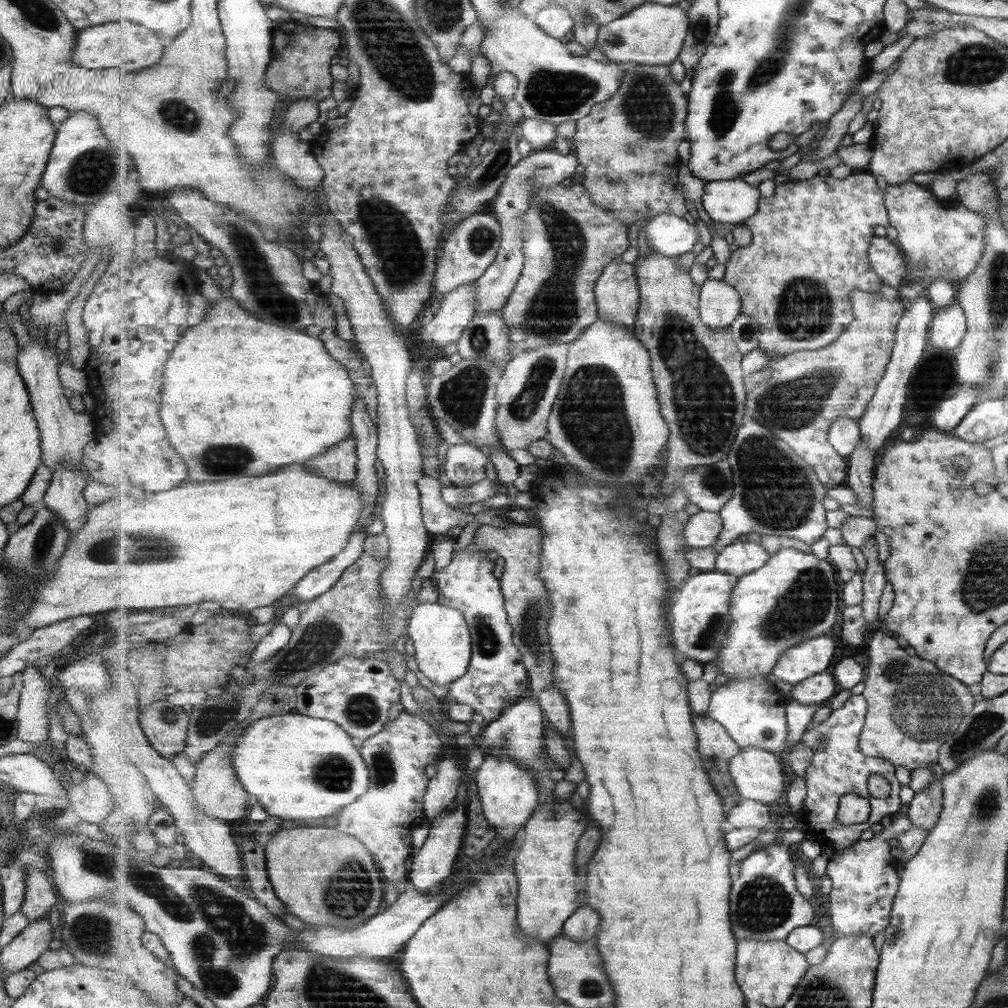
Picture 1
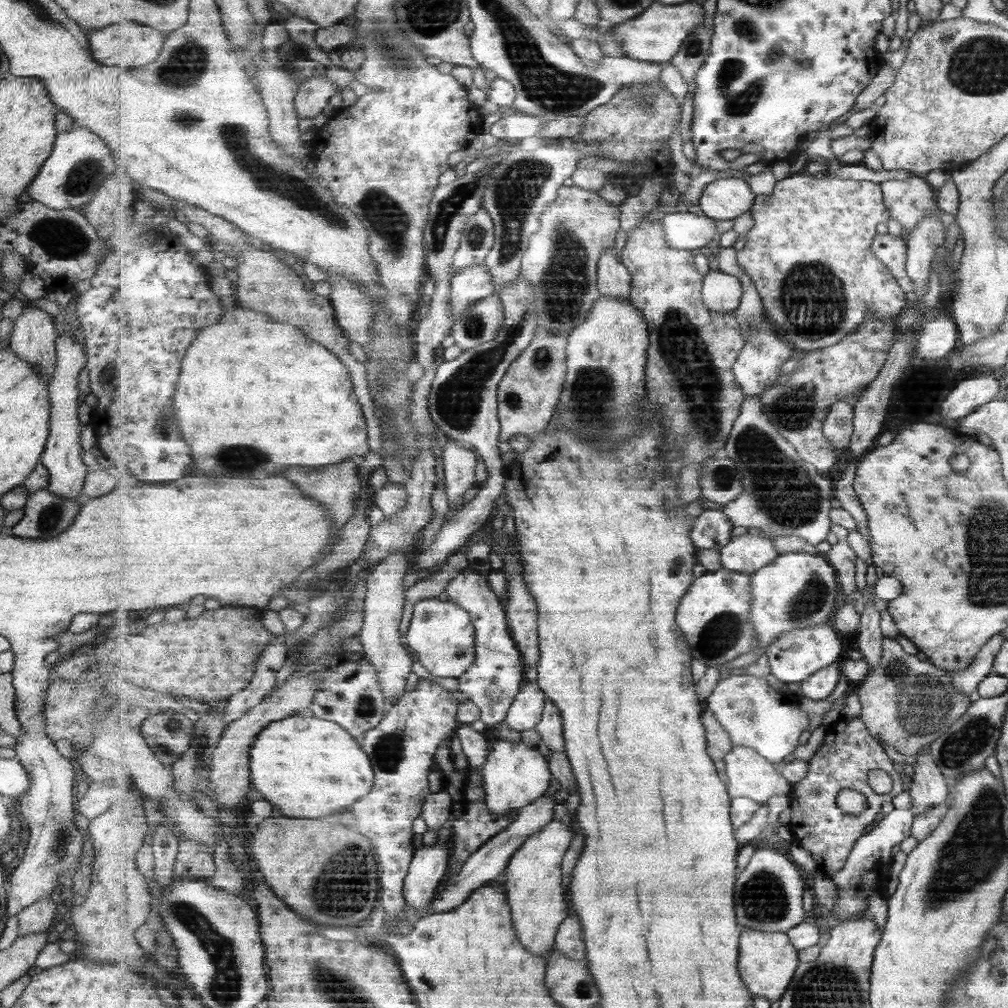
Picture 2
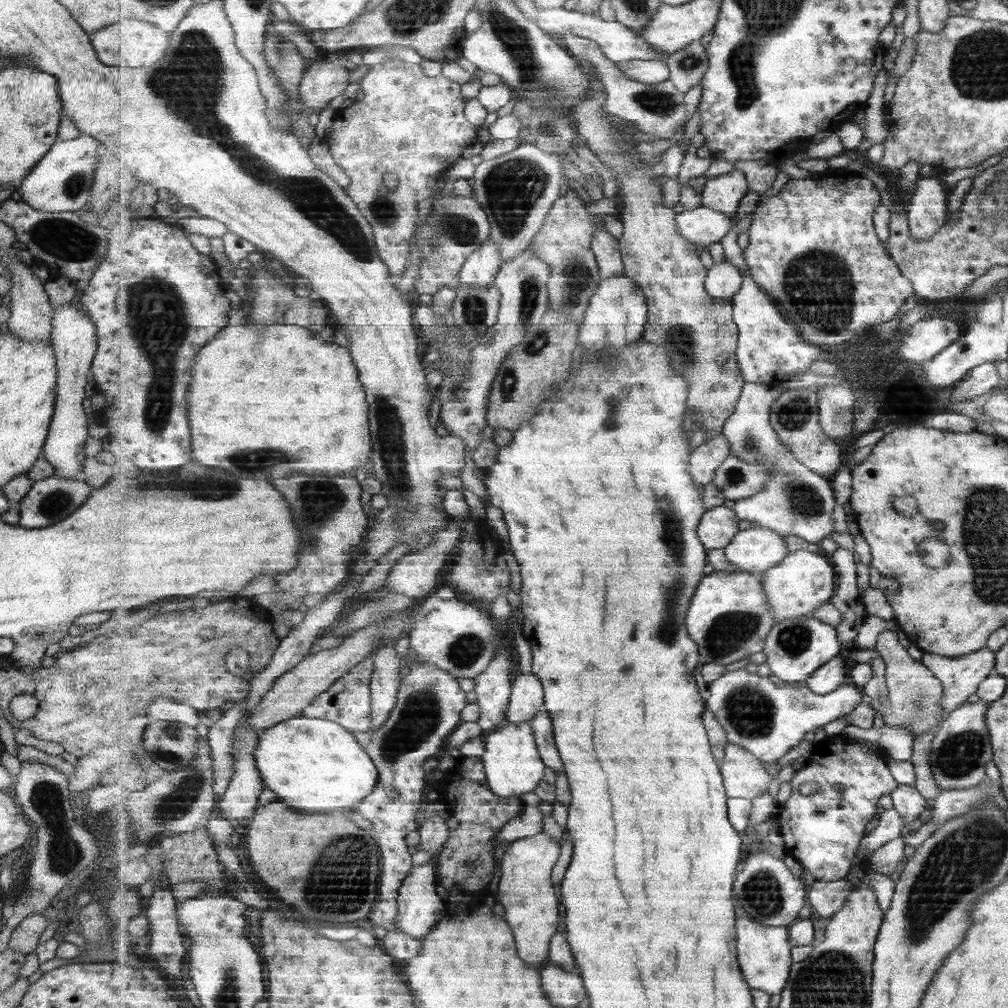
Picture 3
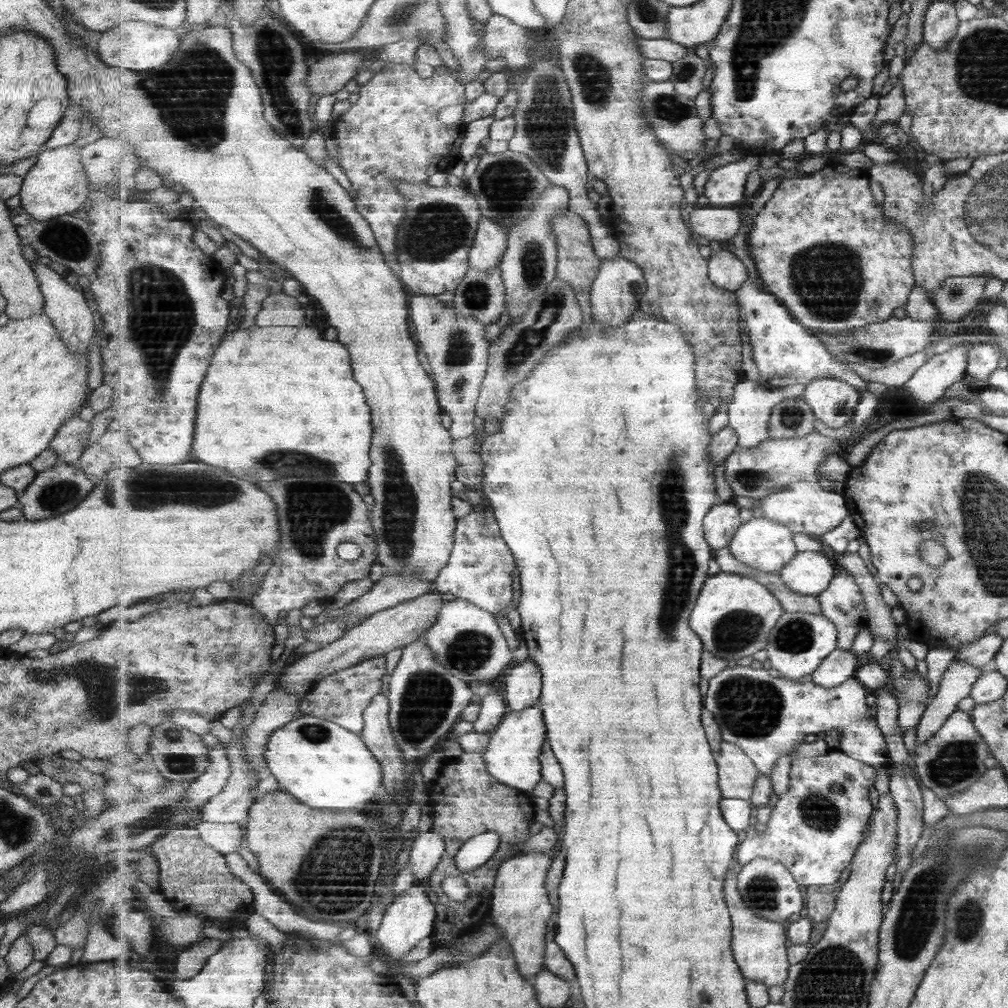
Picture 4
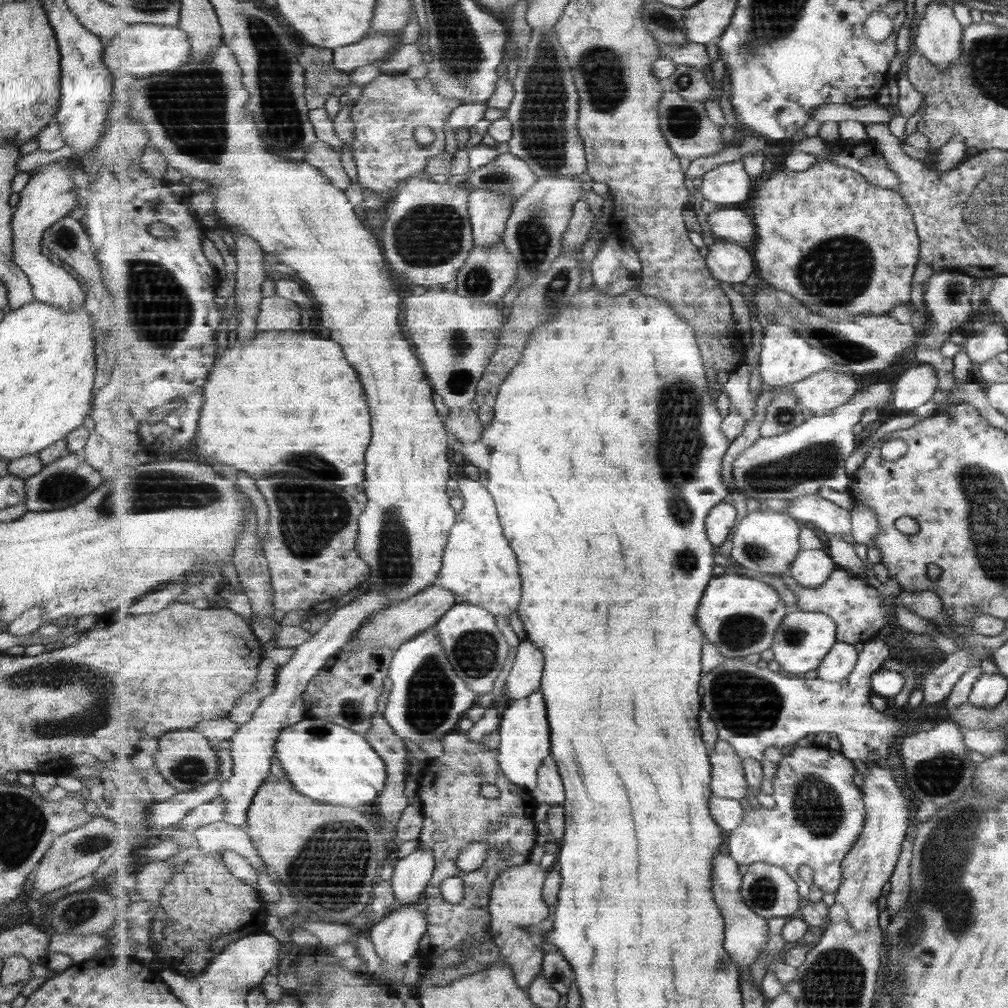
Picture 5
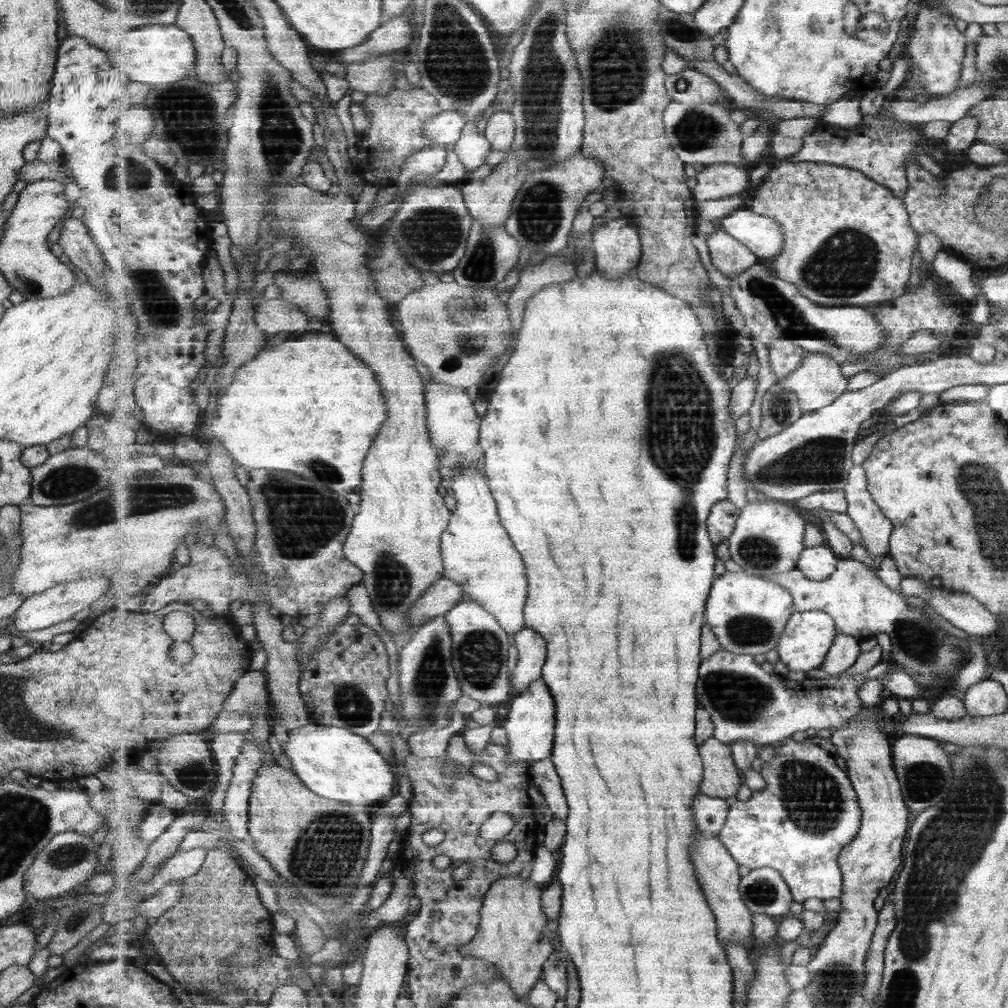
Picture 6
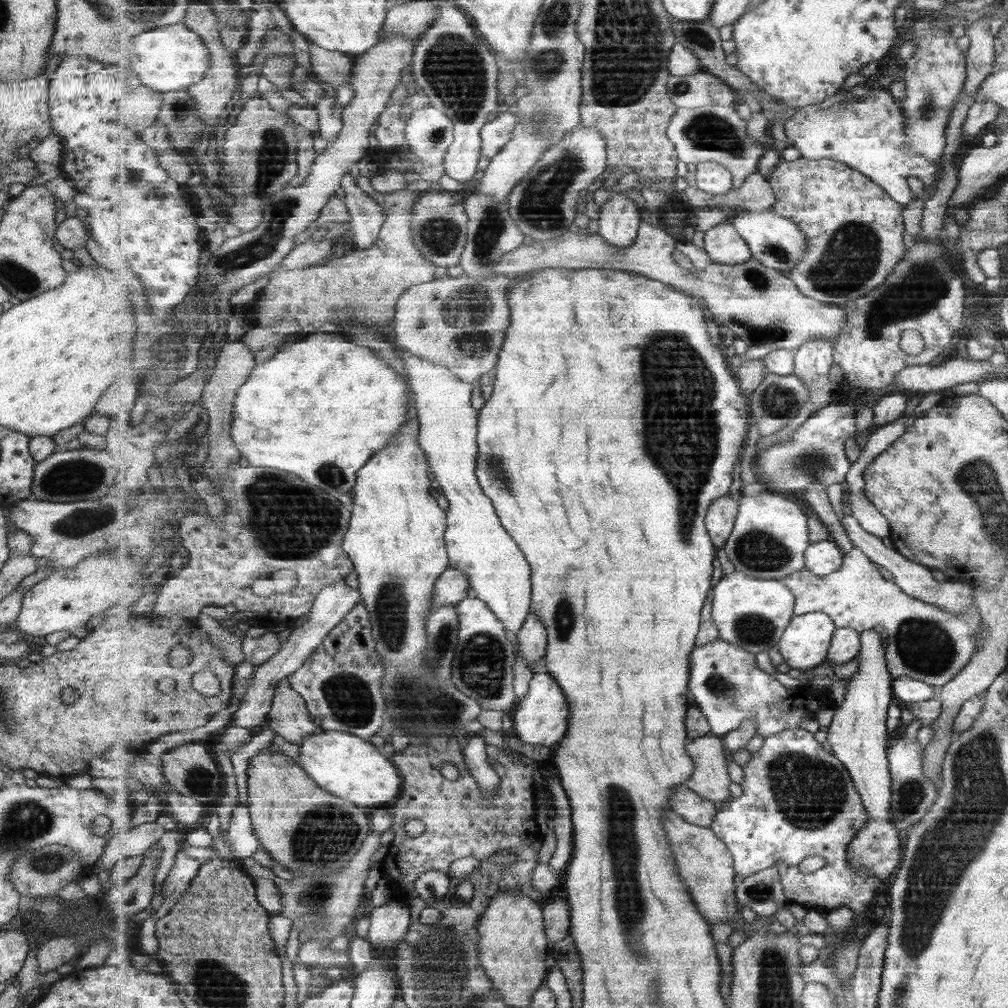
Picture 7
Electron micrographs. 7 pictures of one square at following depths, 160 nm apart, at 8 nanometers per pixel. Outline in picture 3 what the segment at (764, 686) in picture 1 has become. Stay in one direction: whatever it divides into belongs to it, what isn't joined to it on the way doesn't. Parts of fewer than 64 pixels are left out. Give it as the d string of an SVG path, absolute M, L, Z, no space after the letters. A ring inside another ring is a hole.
M745 669L725 671L719 680L709 685L709 690L706 708L711 710L719 723L726 728L729 742L752 752L776 775L771 783L771 794L774 797L781 788L781 781L777 775L781 766L777 762L791 748L799 746L808 731L823 729L829 722L851 714L859 706L859 702L863 702L864 695L851 681L823 695L815 694L807 685L793 688L785 684L784 687L779 687L768 677L759 676Z

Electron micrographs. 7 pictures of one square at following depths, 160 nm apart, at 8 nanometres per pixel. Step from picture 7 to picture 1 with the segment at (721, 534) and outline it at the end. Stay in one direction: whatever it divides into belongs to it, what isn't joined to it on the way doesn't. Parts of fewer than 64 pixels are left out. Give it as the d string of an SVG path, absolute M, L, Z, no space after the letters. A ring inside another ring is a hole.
M699 511L685 523L684 535L689 546L714 547L723 532L723 517L719 512Z

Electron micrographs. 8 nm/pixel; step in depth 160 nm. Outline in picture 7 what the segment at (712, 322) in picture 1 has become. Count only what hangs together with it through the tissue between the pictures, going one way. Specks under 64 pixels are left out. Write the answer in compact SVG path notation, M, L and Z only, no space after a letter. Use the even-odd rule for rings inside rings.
M731 220L708 230L704 236L704 249L713 263L743 264L752 259L750 246Z

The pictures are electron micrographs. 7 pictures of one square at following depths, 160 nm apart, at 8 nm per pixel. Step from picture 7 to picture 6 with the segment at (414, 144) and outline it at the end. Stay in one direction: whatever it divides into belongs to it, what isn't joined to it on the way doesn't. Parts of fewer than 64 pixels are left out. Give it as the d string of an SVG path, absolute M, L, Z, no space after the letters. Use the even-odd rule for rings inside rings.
M442 111L435 119L423 125L423 134L431 142L431 147L443 145L446 148L455 148L465 126L467 126L467 119L461 112Z

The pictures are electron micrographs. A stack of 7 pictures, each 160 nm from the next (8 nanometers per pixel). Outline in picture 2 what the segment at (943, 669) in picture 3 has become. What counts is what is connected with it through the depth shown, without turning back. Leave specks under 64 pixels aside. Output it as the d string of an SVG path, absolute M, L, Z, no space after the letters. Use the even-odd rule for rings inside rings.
M1001 633L994 634L981 646L981 649L967 667L955 671L944 670L945 674L950 678L951 684L958 691L963 692L965 696L975 692L977 684L991 672L993 658L1003 642Z

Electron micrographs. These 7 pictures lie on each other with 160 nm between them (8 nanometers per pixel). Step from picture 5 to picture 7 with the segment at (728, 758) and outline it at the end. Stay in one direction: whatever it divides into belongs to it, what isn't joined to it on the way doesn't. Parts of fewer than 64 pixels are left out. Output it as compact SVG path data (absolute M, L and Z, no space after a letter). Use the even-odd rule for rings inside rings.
M713 734L689 740L687 743L695 770L685 785L718 805L731 796L731 777L723 744L723 739Z

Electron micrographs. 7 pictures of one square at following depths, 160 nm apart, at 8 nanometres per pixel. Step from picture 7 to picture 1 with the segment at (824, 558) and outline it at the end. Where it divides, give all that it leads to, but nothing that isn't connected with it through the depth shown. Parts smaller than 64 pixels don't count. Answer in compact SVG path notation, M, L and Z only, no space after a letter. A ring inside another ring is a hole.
M782 548L768 563L746 576L739 577L731 598L731 626L727 642L721 648L721 654L715 664L718 672L729 679L752 678L772 674L783 653L815 636L828 634L837 626L839 616L839 594L837 594L835 568L827 559L817 558L815 553L808 553L796 548Z

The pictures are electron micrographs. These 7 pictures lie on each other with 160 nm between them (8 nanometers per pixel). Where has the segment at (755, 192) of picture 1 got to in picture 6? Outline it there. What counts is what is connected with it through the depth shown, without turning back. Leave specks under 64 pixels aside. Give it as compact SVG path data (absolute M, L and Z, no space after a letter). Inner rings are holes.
M735 164L707 165L705 171L695 177L697 182L692 191L696 200L721 200L749 192L749 170Z

